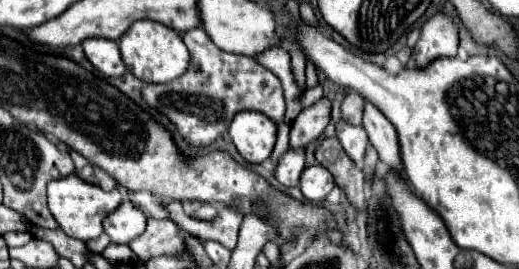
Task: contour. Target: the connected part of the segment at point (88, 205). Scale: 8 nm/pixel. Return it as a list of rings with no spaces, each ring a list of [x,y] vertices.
[[[67,176],[61,180],[53,180],[47,186],[47,196],[49,196],[49,210],[55,216],[55,220],[59,222],[61,230],[71,236],[71,238],[79,238],[83,242],[87,240],[95,240],[103,234],[103,220],[107,218],[107,214],[115,212],[121,204],[121,196],[117,190],[105,192],[95,184],[87,184],[81,178]]]

